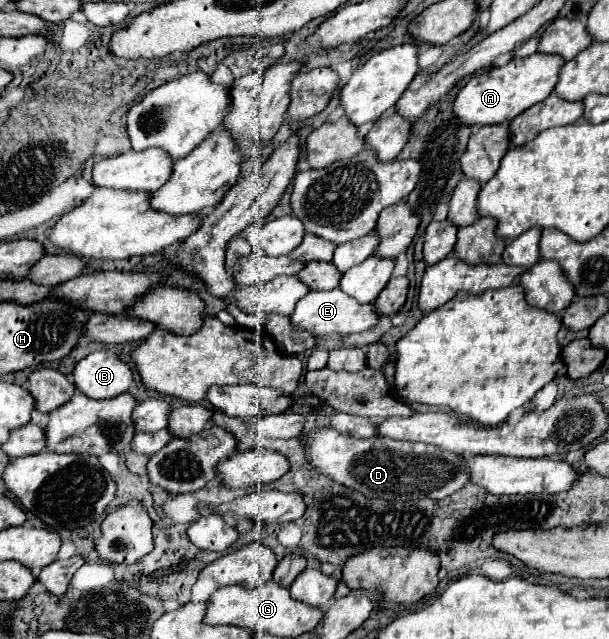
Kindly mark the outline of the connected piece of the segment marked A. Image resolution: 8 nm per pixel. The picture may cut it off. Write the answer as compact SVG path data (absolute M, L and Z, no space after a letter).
M534 53L520 61L510 61L504 67L494 67L488 73L474 75L456 95L454 99L454 117L462 125L500 125L502 121L512 121L516 115L526 111L528 107L544 101L556 81L558 71L564 61L556 61L556 57L544 57L544 53Z

